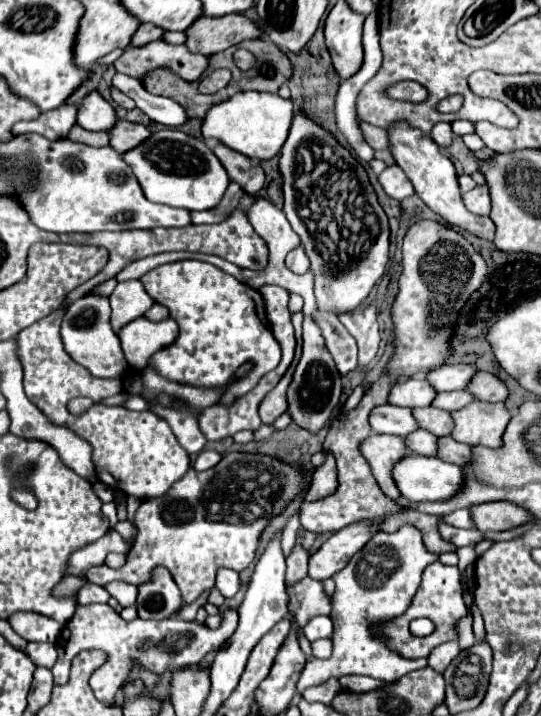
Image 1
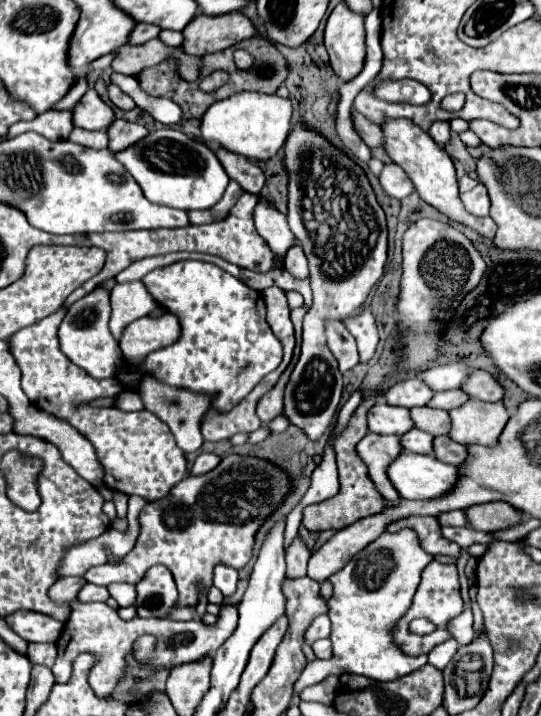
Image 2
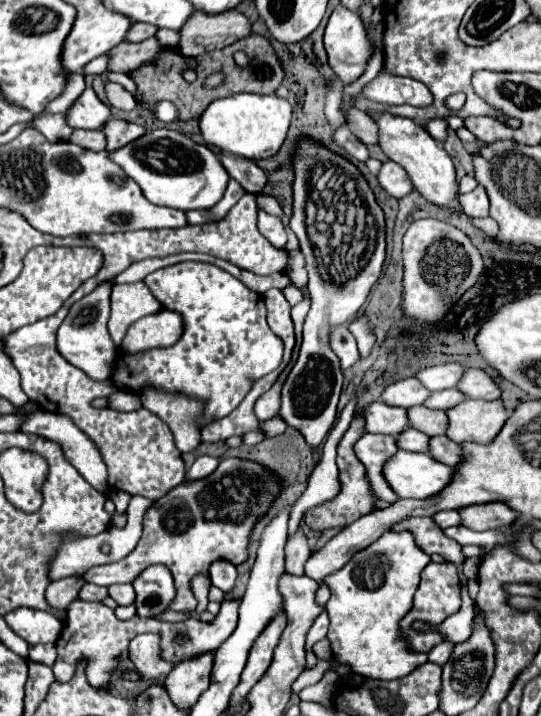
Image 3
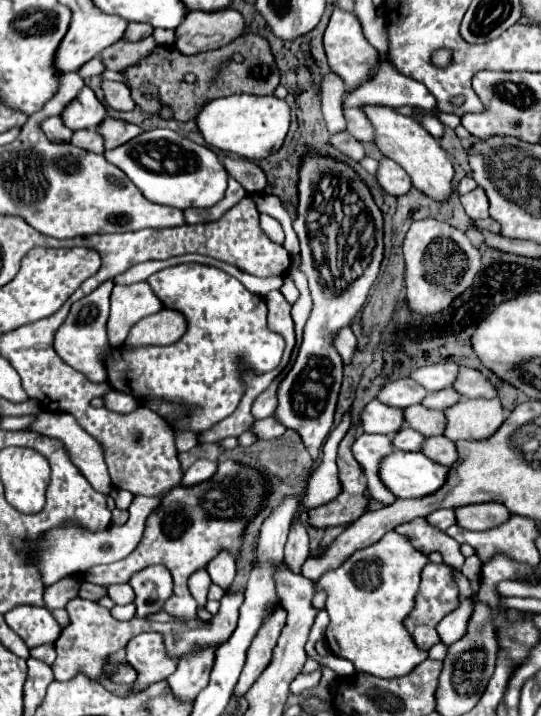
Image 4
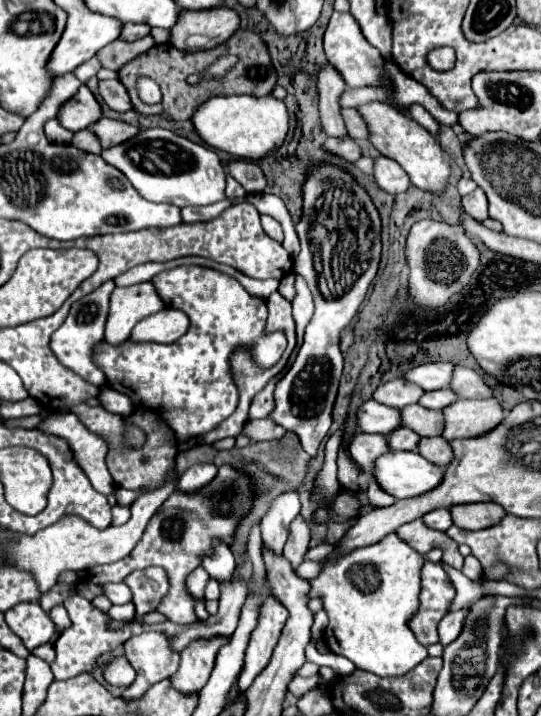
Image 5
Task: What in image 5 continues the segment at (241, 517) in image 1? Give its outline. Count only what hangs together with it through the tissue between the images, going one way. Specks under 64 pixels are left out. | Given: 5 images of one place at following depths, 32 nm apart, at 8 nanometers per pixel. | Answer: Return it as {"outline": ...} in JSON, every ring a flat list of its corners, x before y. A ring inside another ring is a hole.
{"outline":[[230,466,218,468,218,476,198,494,180,494,176,490,152,516,152,520,148,522,144,530,144,536,136,544,136,550,132,550,132,554,128,554,128,558,122,558,120,562,96,566,92,570,92,582,98,585,122,582,134,570,144,570,148,566,160,566,168,574,170,590,162,598,158,612,176,624,196,622,194,600,186,594,184,580,196,566,200,566,200,556,212,554,212,548,210,548,212,536,224,540,226,544,232,542,236,522,240,516,246,514,248,502,250,502,248,476,242,472,236,472]]}

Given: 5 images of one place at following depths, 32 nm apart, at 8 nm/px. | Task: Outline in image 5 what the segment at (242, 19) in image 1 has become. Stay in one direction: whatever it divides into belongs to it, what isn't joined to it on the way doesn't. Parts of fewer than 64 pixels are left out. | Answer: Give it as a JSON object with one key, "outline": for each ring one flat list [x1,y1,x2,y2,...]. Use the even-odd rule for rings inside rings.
{"outline":[[226,8,180,10,180,22,170,30,170,44,178,50,208,50,222,44,240,26,240,16]]}

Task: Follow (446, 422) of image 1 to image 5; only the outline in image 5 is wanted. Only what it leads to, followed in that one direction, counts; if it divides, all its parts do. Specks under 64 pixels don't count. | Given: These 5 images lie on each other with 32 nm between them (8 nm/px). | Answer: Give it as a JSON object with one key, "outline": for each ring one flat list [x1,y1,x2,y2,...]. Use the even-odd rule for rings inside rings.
{"outline":[[420,404,416,406,406,406,404,410,400,410,400,424,416,430,416,434,424,436,440,436,442,434,442,426,444,426,444,418,442,412,438,410,428,410,422,408]]}

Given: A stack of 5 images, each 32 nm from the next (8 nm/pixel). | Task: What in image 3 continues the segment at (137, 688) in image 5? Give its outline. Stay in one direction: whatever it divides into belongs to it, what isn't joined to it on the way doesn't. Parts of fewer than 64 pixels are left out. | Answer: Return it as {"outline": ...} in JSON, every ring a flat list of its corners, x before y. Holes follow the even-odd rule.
{"outline":[[140,634,130,642,128,648,130,660,134,662,140,680,158,680,172,672,176,664,164,662,160,656,160,636,158,634]]}

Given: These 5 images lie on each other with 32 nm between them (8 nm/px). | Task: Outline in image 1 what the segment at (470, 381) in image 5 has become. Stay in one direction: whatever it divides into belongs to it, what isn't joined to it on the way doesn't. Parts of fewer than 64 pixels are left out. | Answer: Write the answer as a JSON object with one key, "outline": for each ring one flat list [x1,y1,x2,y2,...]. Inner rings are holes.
{"outline":[[478,370,476,378,472,378,472,382,468,384,468,392,476,400,484,400,484,402,502,402,508,396,506,384,500,382,494,374,482,370]]}

